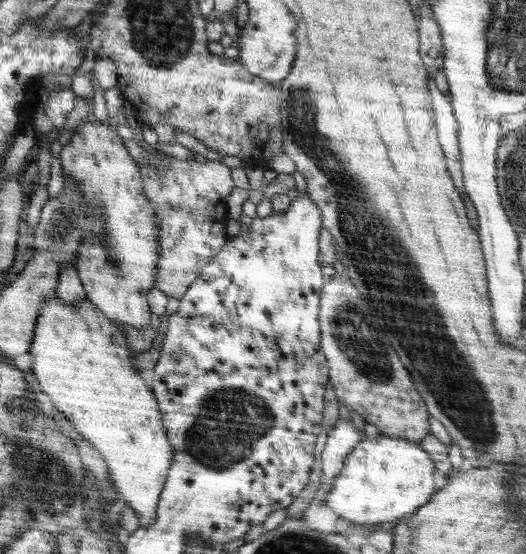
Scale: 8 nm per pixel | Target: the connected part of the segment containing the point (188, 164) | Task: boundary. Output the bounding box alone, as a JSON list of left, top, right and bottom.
[136,153,235,299]

